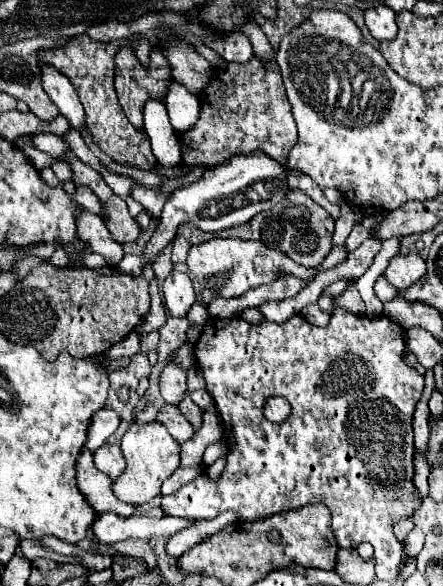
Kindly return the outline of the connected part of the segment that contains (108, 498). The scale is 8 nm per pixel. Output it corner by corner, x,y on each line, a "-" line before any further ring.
83,449
77,459
77,485
79,491
85,495
85,501
91,503
91,507
99,511
117,511
119,515
131,517
135,513
135,505
123,503
115,497
111,489
111,479
97,471
93,463
93,453
89,449

